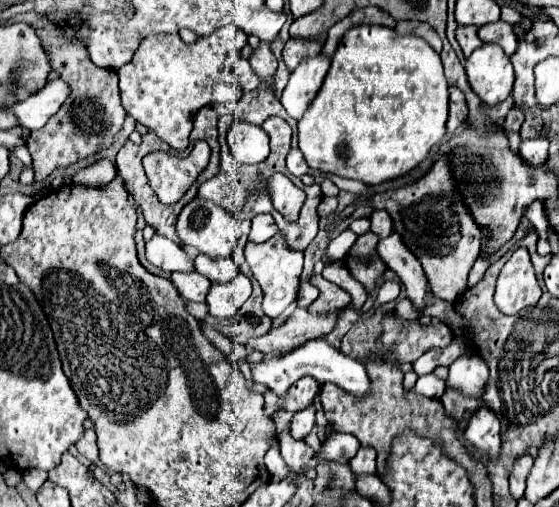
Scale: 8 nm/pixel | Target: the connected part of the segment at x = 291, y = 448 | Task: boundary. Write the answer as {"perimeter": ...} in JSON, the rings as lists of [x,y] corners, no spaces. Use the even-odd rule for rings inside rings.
{"perimeter":[[[285,428],[283,432],[279,432],[277,438],[279,438],[281,458],[291,466],[293,472],[301,472],[303,466],[313,458],[313,450],[303,440],[295,440],[289,434],[289,428]]]}

